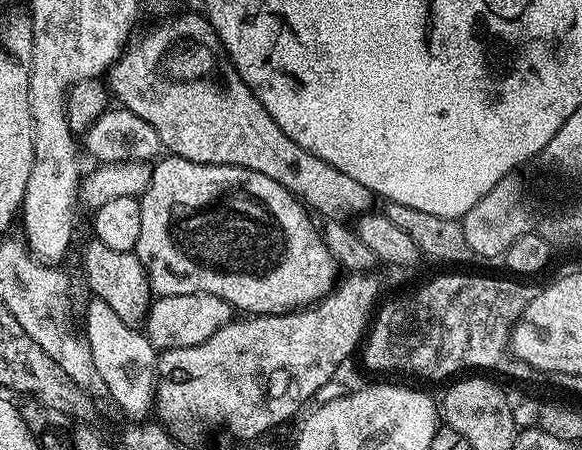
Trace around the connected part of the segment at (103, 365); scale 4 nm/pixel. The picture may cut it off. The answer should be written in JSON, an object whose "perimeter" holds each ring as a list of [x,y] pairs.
{"perimeter":[[[91,298],[89,302],[84,334],[92,349],[92,361],[96,361],[96,373],[100,373],[112,403],[128,418],[145,420],[155,410],[156,349],[141,330],[120,321],[102,299]]]}

